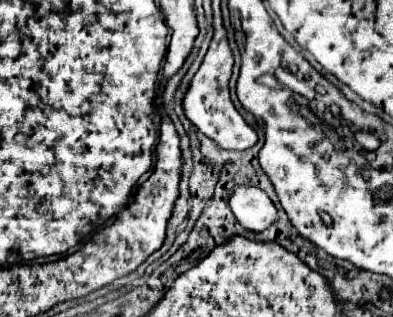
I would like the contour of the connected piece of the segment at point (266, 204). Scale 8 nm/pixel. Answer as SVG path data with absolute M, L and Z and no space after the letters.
M254 186L238 188L238 192L230 196L230 208L236 220L246 230L252 230L252 232L266 230L278 218L272 200L260 188L254 188Z

